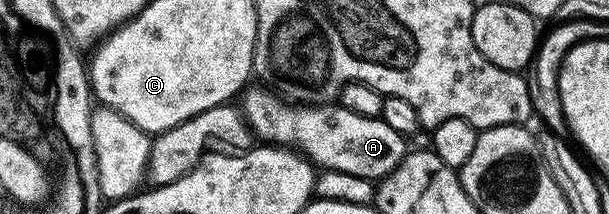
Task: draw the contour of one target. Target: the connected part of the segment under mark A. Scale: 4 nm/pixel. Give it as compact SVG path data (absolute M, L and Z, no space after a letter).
M264 95L261 99L252 99L248 103L248 107L246 106L246 118L255 134L257 136L260 135L261 140L267 141L272 145L283 145L289 149L295 149L301 153L303 153L317 168L327 169L329 171L341 171L342 173L354 174L355 177L366 178L371 181L379 181L387 177L397 166L399 166L400 162L403 161L405 155L408 154L410 147L409 144L406 145L405 136L398 134L394 129L390 129L390 125L386 125L382 118L373 117L370 115L359 115L358 113L354 113L350 109L346 109L343 105L335 105L336 107L324 107L328 105L316 105L311 109L300 109L304 111L287 111L286 108L283 107L282 104L279 103L276 99L271 99L270 96Z

